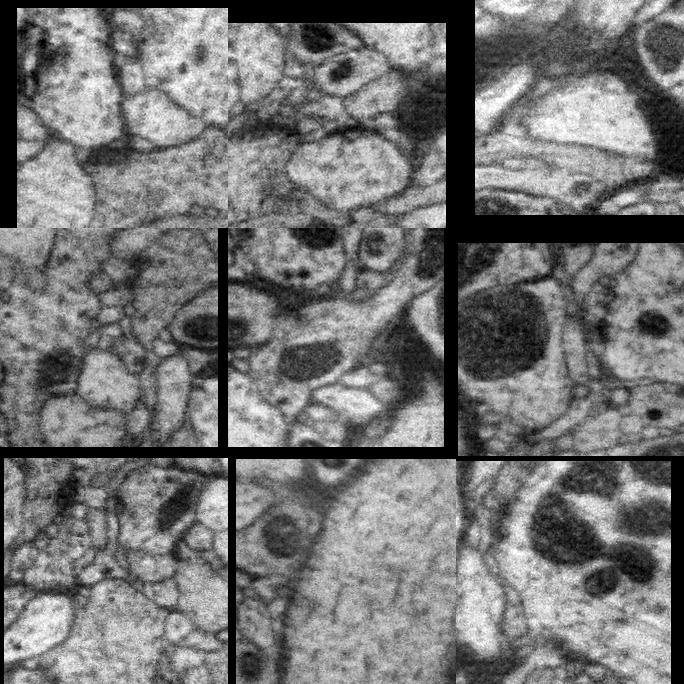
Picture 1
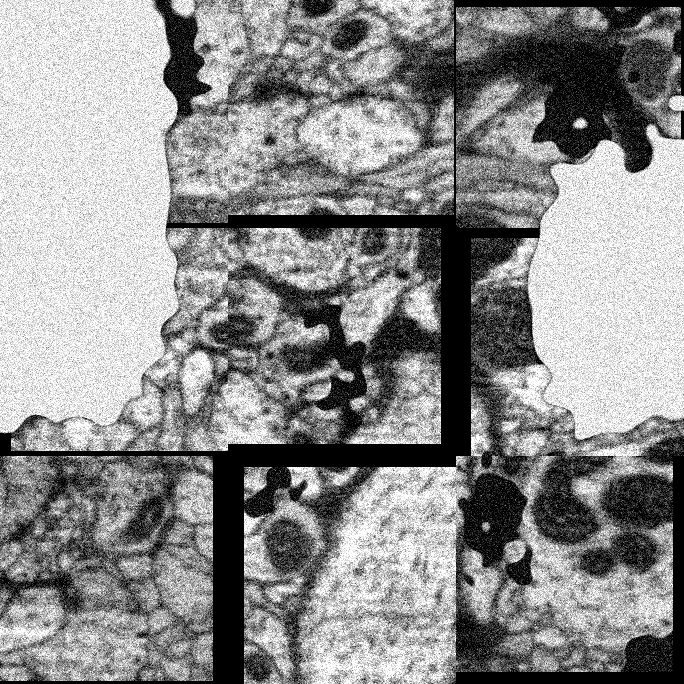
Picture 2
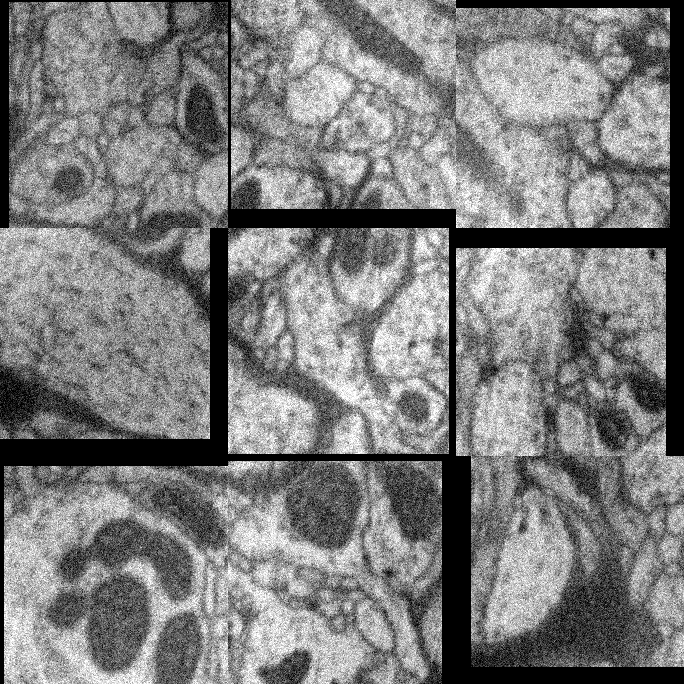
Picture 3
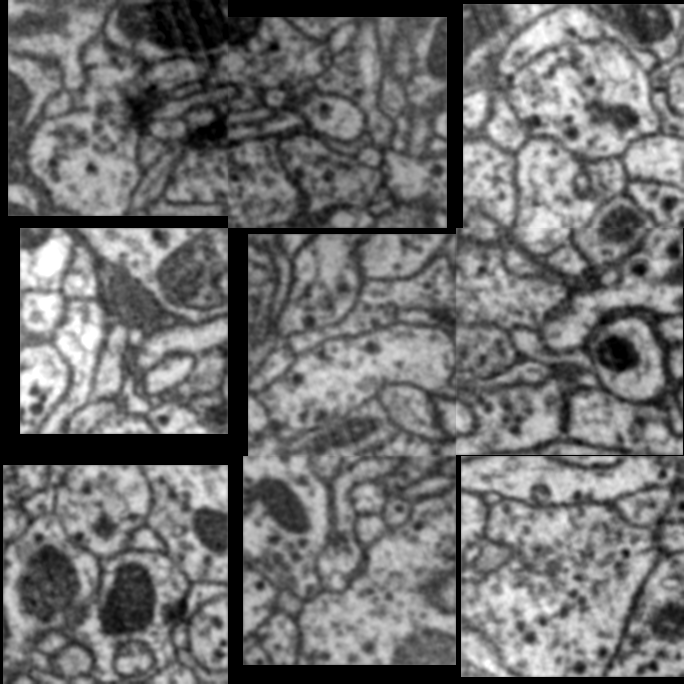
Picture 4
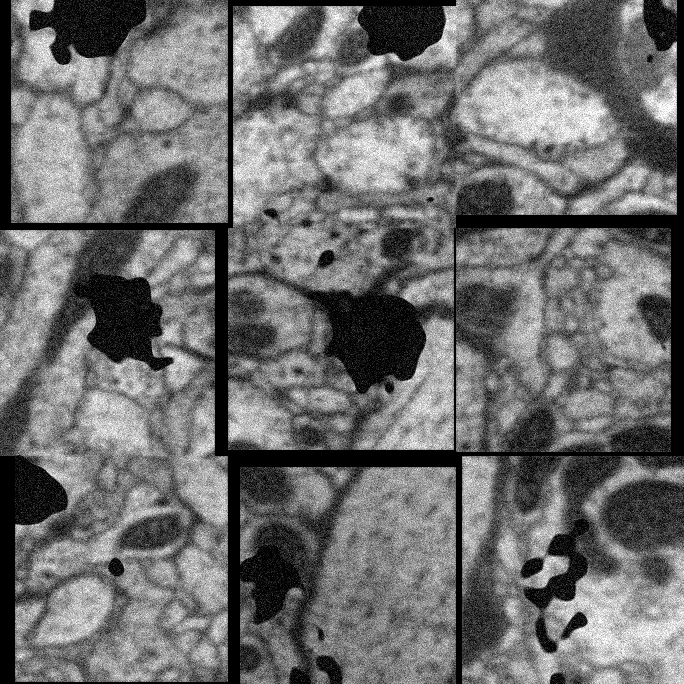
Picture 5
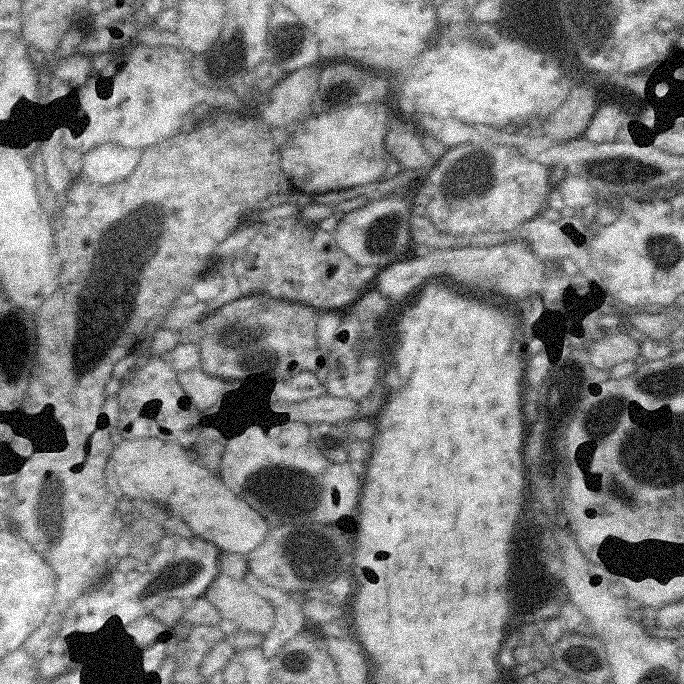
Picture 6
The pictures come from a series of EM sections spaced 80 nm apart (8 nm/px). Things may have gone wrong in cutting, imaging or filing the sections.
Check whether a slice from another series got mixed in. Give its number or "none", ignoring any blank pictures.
4

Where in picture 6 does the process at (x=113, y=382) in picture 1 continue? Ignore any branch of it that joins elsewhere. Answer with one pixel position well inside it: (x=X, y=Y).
(x=148, y=469)

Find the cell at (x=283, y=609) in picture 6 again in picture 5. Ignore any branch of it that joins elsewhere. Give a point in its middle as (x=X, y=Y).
(x=222, y=624)

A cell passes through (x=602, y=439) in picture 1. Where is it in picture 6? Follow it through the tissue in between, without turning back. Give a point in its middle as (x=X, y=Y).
(x=612, y=350)

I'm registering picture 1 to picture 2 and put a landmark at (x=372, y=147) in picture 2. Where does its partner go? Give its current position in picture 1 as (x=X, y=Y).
(x=365, y=182)

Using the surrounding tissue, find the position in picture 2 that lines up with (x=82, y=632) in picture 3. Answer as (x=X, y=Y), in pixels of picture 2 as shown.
(x=656, y=534)

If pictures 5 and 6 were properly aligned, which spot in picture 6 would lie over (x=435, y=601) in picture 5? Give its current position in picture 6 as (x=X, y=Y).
(x=474, y=567)

